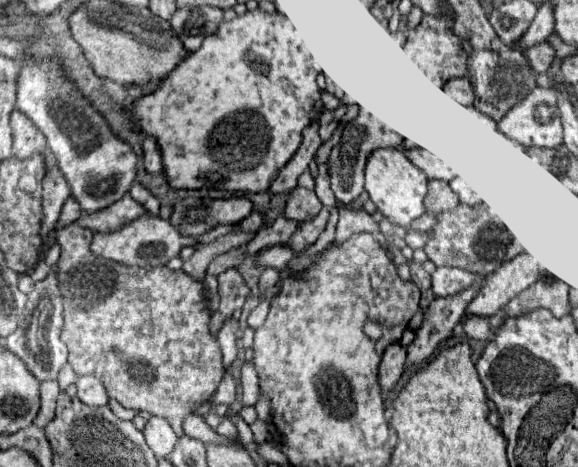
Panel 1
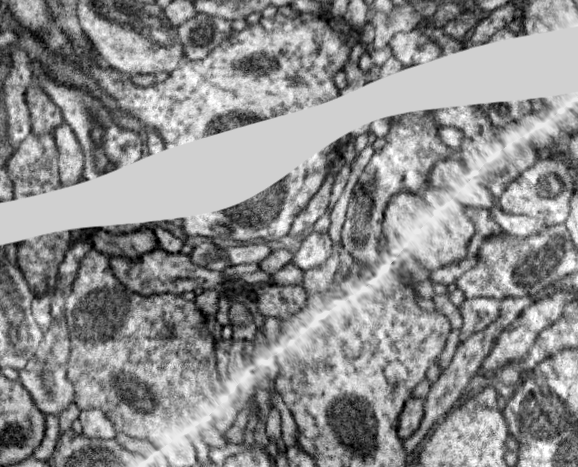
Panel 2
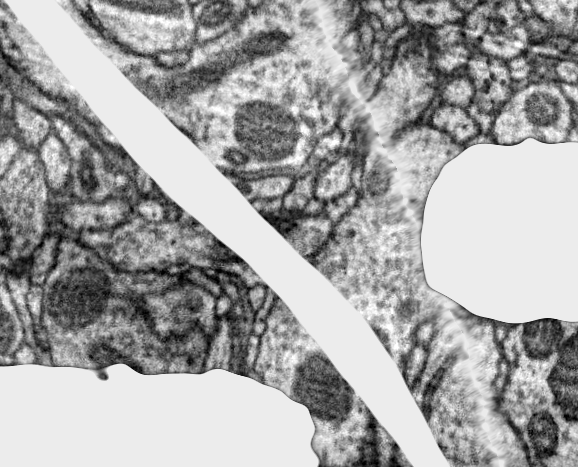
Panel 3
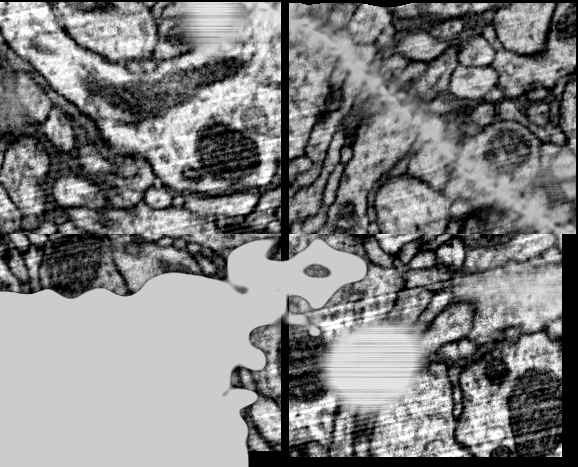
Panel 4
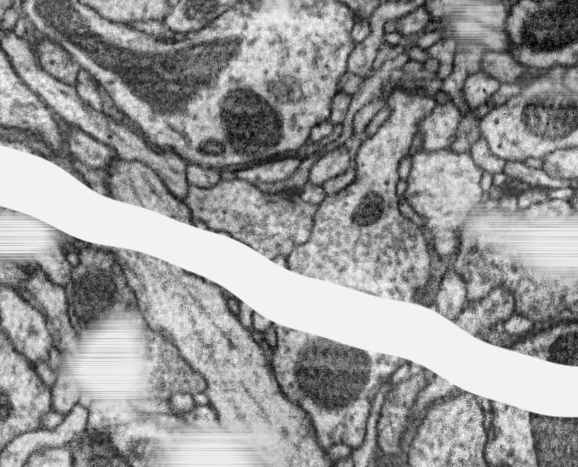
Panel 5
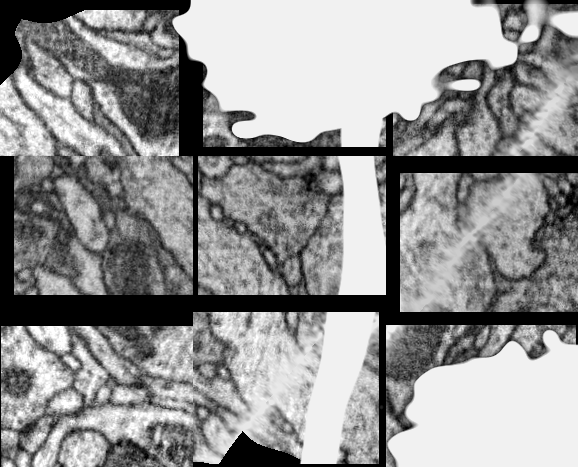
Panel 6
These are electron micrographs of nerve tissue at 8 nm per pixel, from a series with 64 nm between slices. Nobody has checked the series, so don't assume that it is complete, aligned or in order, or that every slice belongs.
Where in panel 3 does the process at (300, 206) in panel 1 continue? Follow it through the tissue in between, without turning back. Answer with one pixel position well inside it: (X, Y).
(335, 181)

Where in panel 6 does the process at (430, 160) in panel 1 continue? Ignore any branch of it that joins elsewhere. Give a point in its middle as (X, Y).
(477, 141)

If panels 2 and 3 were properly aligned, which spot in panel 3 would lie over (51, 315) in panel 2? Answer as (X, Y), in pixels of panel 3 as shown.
(29, 296)

